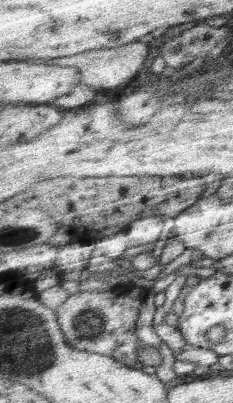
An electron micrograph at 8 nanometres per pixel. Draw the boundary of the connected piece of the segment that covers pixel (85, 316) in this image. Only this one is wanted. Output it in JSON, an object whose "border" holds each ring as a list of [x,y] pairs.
{"border":[[[114,285],[109,291],[78,291],[57,308],[60,326],[67,341],[80,350],[112,355],[125,365],[140,362],[141,338],[137,335],[142,303],[148,289],[134,285]]]}

